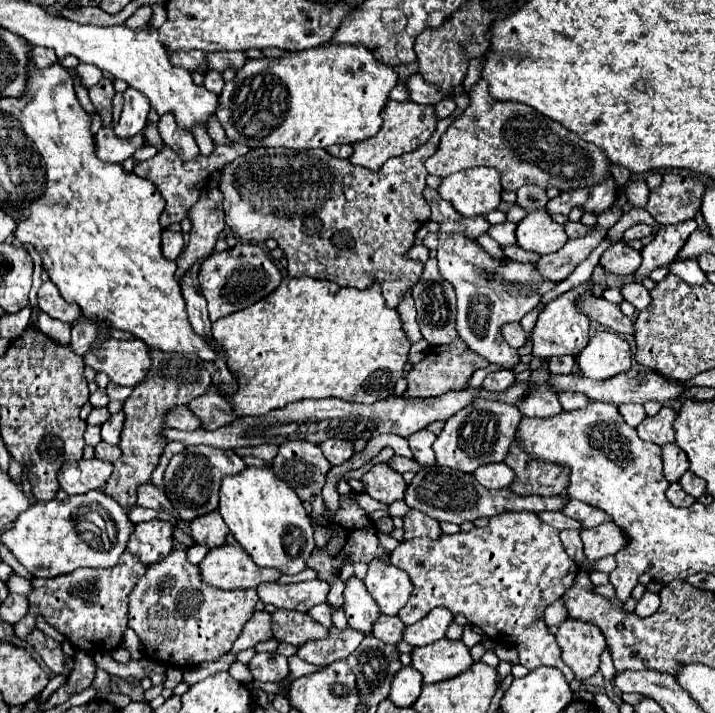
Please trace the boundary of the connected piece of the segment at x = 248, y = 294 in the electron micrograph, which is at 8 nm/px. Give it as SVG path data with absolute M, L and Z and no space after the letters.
M242 242L236 244L234 248L228 248L226 252L216 252L214 256L206 258L200 266L198 280L200 280L202 294L208 300L210 320L216 322L222 316L244 310L256 304L258 300L266 298L270 292L278 288L282 274L258 244Z

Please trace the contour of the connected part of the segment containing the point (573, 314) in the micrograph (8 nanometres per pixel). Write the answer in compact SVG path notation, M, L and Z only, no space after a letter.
M592 280L566 292L564 296L552 300L540 312L534 332L532 332L532 346L534 346L532 354L534 356L538 356L538 358L552 358L552 356L564 356L564 354L578 356L584 350L584 346L588 344L588 318L576 310L576 298L588 288L592 288Z

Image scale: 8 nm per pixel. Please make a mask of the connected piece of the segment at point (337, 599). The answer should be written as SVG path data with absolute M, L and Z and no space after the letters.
M334 576L334 578L330 580L330 584L332 584L332 590L330 590L330 594L328 594L328 604L334 606L334 608L343 607L344 583L340 580L340 576Z

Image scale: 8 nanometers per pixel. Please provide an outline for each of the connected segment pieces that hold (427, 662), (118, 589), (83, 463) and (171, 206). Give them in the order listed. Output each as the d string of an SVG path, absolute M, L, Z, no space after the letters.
M442 638L412 650L412 668L424 676L424 684L436 684L460 676L474 664L470 650L462 640Z
M124 552L114 568L80 568L76 572L42 580L32 578L32 590L28 598L28 614L14 624L14 634L24 640L36 628L36 616L42 616L52 628L56 628L70 644L88 654L112 652L122 644L124 632L128 630L128 594L136 586L136 580L144 576L146 566Z
M82 458L78 462L62 464L58 472L58 482L68 496L86 494L90 490L102 488L110 474L112 474L110 462L102 462L98 458L92 458L92 460Z
M231 142L229 145L218 145L215 143L214 152L212 152L208 158L198 156L198 158L192 160L192 162L182 162L182 160L178 158L178 154L176 154L172 148L166 146L166 148L164 148L162 152L158 152L154 158L150 158L150 160L146 160L146 162L138 162L138 164L134 166L134 172L136 172L138 176L142 176L142 178L152 180L152 182L156 184L158 192L162 194L162 198L166 200L166 208L164 208L164 212L162 212L162 216L160 216L160 224L162 224L164 228L168 228L172 222L182 222L182 220L188 216L192 204L196 204L196 200L200 198L202 190L206 188L212 170L222 170L222 168L228 166L234 158L244 156L249 151L250 147L246 146L246 144L242 144L242 142Z

